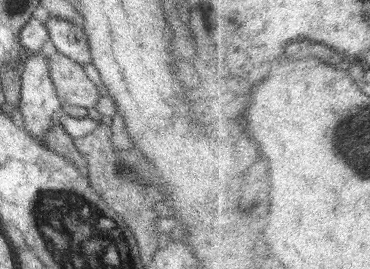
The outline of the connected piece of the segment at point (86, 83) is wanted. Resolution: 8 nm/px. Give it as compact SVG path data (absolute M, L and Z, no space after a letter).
M56 52L49 58L49 75L57 95L68 105L89 109L101 99L100 86L70 57Z

